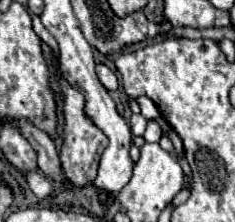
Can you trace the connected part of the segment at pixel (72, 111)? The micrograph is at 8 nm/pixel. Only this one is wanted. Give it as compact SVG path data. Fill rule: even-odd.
M33 17L33 27L35 27L35 33L53 49L53 65L55 65L55 69L57 69L59 87L61 87L61 93L63 93L63 119L65 119L65 125L63 125L63 145L61 145L61 151L59 151L59 159L61 159L65 177L67 177L75 187L85 187L85 185L93 183L93 179L97 177L97 167L99 167L101 153L103 153L103 149L107 147L107 137L105 137L105 133L85 115L85 97L83 97L83 93L77 91L75 87L71 87L71 85L67 83L67 79L61 75L61 71L59 71L59 47L57 47L55 37L41 25L41 19L39 19L39 17Z

